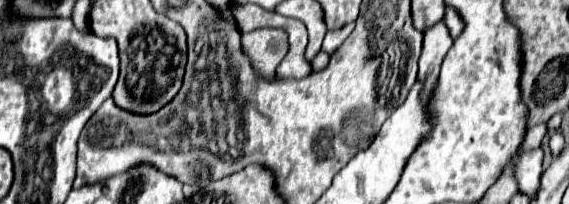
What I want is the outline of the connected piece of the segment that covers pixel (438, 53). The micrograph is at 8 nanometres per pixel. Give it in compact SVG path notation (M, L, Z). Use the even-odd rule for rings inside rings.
M444 21L424 31L424 47L422 47L420 71L418 71L418 79L424 79L424 87L434 87L442 59L450 47L452 47L452 37L448 35L448 27L444 25Z

